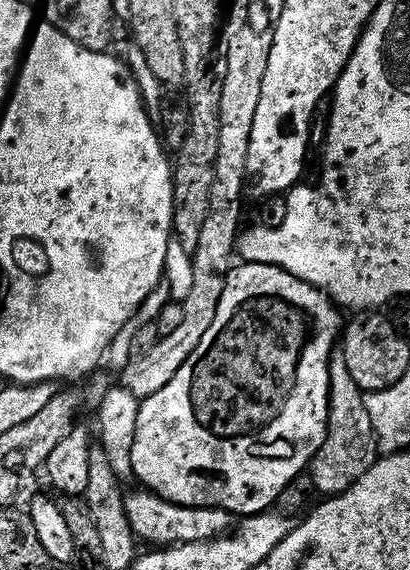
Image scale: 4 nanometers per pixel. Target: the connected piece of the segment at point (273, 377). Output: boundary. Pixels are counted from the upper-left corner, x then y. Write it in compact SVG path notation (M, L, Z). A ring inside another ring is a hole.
M247 264L237 267L229 276L226 282L226 290L222 294L222 302L218 302L218 314L214 314L214 322L210 325L210 330L206 330L202 342L198 342L198 350L194 350L194 354L190 354L190 358L182 366L182 370L178 370L178 374L174 374L171 382L162 390L158 390L158 394L149 396L147 400L140 405L140 413L137 416L137 430L134 438L132 450L132 475L136 480L140 479L147 491L161 496L164 500L169 500L171 504L180 504L183 508L220 508L223 512L231 512L233 517L247 518L249 516L258 516L267 513L273 507L278 498L278 494L282 494L282 490L286 490L286 486L290 486L290 482L294 482L299 476L305 475L306 469L311 465L312 459L318 454L318 450L322 446L322 442L328 436L328 399L330 398L330 366L332 354L338 344L338 337L342 332L342 323L340 324L341 309L333 304L324 293L319 292L317 288L311 288L310 285L304 284L298 278L294 278L286 270L275 268L273 264Z

